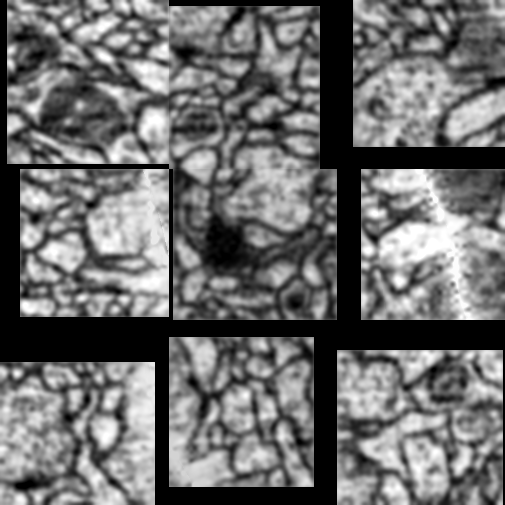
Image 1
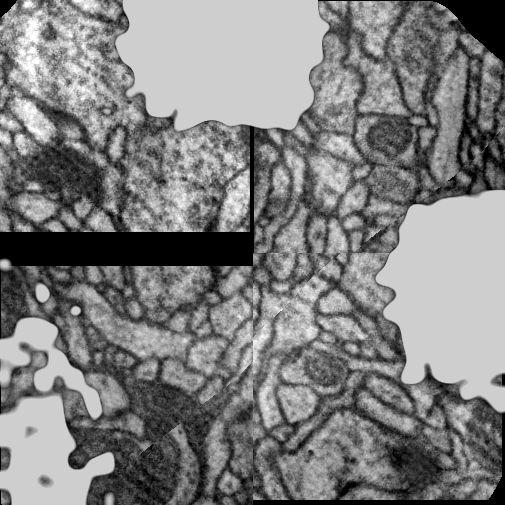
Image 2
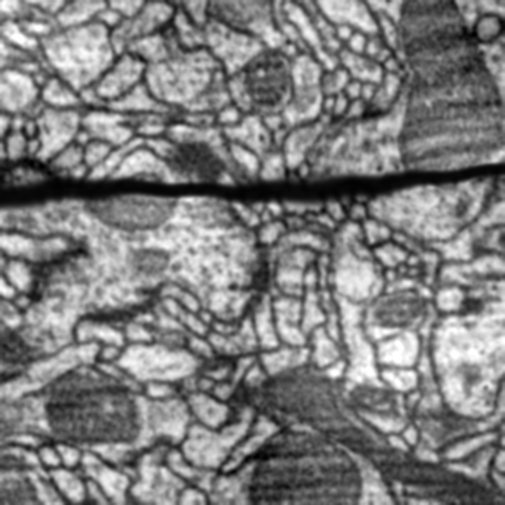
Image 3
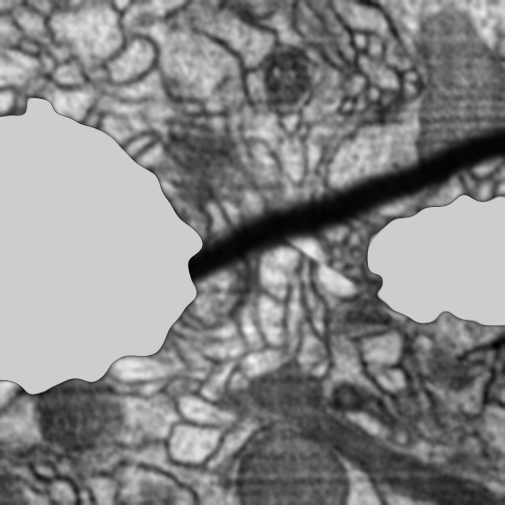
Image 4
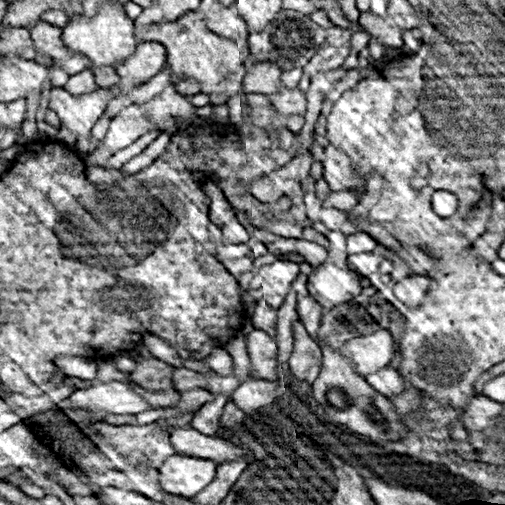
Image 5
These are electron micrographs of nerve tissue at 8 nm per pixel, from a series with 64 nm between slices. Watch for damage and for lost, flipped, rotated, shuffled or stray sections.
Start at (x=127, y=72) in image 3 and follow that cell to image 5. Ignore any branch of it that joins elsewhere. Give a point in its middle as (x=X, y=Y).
(x=150, y=57)

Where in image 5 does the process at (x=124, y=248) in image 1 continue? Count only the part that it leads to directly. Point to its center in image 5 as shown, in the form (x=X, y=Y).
(x=107, y=38)

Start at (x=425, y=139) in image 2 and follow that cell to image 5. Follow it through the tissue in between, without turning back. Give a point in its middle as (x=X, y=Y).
(x=334, y=54)

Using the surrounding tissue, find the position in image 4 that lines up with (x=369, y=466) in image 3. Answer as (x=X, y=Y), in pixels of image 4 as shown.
(x=357, y=467)

